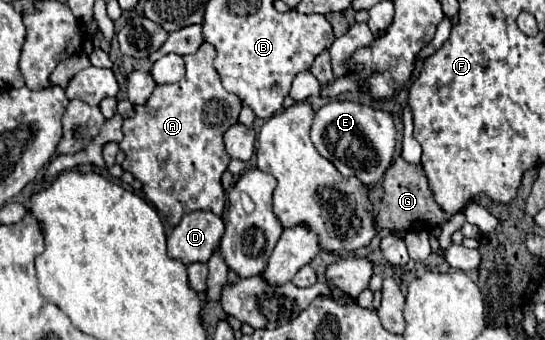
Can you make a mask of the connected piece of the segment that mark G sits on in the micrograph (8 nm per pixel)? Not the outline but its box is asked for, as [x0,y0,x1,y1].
[376,157,448,231]

